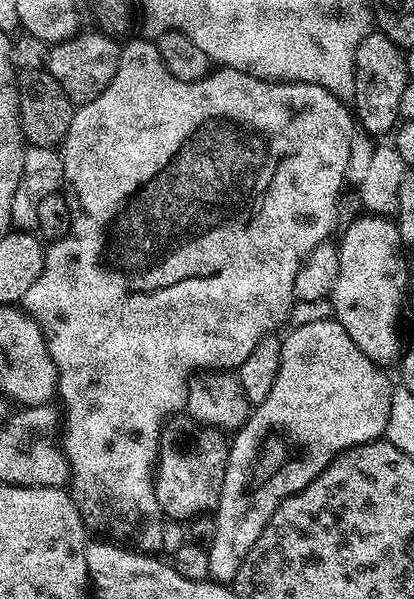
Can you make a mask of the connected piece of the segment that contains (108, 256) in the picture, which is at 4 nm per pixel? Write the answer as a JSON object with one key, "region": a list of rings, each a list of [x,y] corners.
{"region":[[[147,38],[135,39],[128,39],[122,45],[113,82],[109,82],[109,86],[105,86],[93,102],[75,108],[69,122],[69,134],[65,134],[61,145],[61,155],[63,179],[66,187],[71,187],[70,195],[78,214],[72,215],[69,230],[60,240],[50,241],[41,274],[37,282],[29,286],[21,304],[43,332],[55,367],[57,400],[63,403],[61,449],[70,468],[71,500],[83,519],[83,527],[88,533],[95,535],[96,532],[99,535],[96,537],[104,541],[144,554],[155,554],[163,544],[165,525],[155,493],[155,475],[159,438],[170,421],[167,419],[174,412],[182,413],[186,409],[187,385],[192,376],[204,370],[238,370],[241,362],[253,354],[253,346],[286,322],[291,304],[296,303],[293,282],[297,282],[301,262],[305,262],[313,246],[324,243],[330,237],[327,235],[339,220],[339,191],[347,180],[351,141],[356,135],[357,124],[344,101],[338,100],[321,86],[258,80],[256,76],[241,70],[225,67],[212,71],[204,80],[181,82],[165,70],[158,43]]]}

